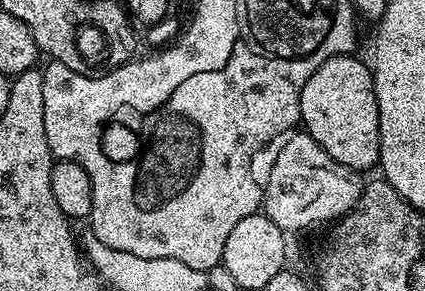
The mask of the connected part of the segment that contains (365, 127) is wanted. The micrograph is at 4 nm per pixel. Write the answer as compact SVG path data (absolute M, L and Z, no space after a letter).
M339 54L325 60L305 84L301 92L302 129L337 164L367 172L379 161L379 105L375 95L373 70L359 59L359 56Z

